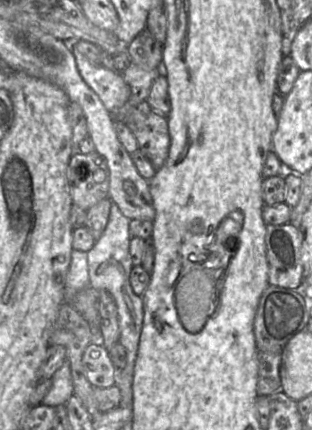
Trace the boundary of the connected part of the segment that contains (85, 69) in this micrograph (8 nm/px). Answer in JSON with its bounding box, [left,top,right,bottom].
[72,51,131,117]

